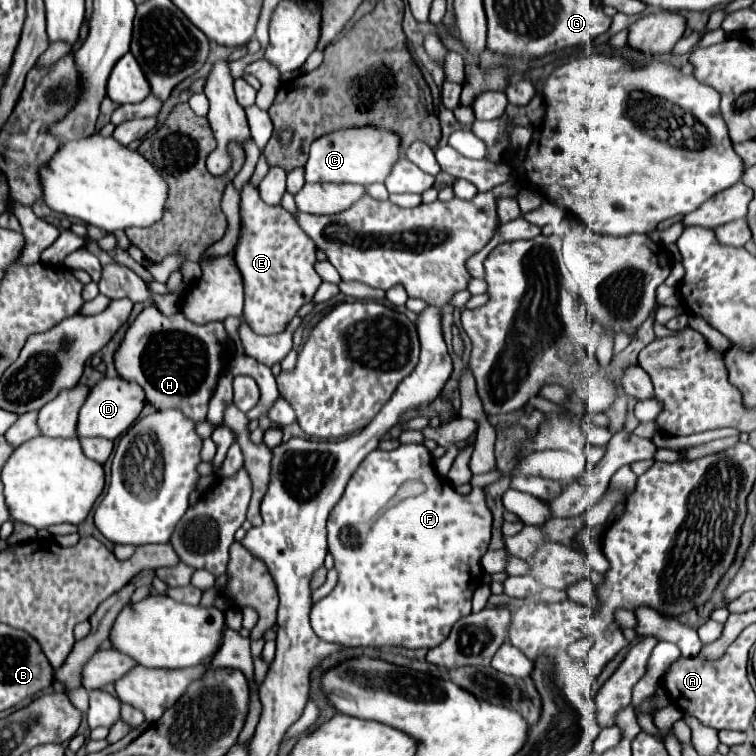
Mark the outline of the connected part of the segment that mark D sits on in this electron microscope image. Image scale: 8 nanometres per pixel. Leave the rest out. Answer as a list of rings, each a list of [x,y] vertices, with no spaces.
[[[103,378],[97,386],[89,392],[77,420],[77,438],[119,438],[141,414],[145,406],[145,394],[141,392],[139,384],[129,384],[121,378]]]

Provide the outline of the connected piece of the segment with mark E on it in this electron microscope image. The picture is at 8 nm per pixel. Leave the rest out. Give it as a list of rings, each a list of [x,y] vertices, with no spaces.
[[[245,184],[241,192],[239,210],[243,218],[243,234],[235,248],[235,262],[245,286],[243,320],[255,334],[279,334],[297,310],[311,302],[321,284],[321,278],[313,268],[317,248],[297,220],[293,220],[293,214],[281,206],[267,206],[251,184]]]

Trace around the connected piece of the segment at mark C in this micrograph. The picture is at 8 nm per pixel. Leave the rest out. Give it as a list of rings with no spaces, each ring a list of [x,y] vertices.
[[[375,128],[337,130],[311,144],[309,160],[305,164],[305,182],[355,182],[369,186],[373,182],[383,182],[397,158],[397,136],[391,132],[377,132]]]

